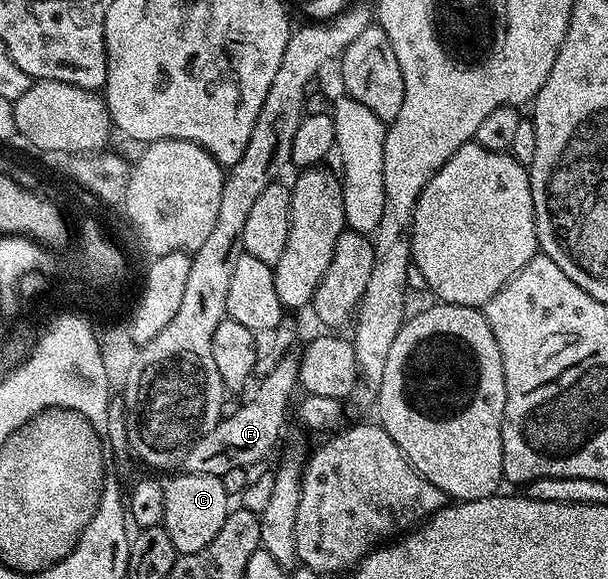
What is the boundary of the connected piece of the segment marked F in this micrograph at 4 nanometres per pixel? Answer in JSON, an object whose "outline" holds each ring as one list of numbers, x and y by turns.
{"outline":[[294,353,294,355,284,356,280,364,257,385,256,396,249,403,241,402,238,413,234,413,234,417,221,418,220,422,214,425,214,429,210,429,210,433,206,433,198,441,194,441,191,449,184,454,183,470,190,473,206,473,223,477,226,473,230,473,230,469,255,468,255,463,262,462,275,449,276,442,280,439,280,430,284,427,284,418,288,415,288,405,292,401,292,394,298,391,299,377,300,355]]}

